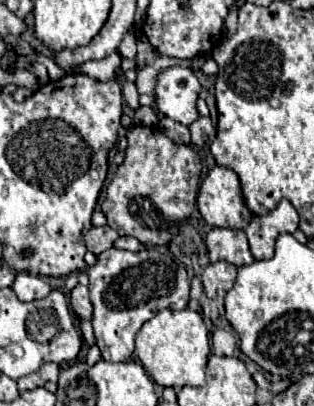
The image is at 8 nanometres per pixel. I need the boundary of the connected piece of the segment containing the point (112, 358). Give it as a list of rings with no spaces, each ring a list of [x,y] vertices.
[[[109,248],[107,252],[99,254],[97,264],[89,268],[89,292],[91,292],[91,302],[93,302],[93,330],[95,330],[97,346],[101,350],[101,358],[107,362],[125,362],[133,356],[135,334],[139,332],[143,322],[153,318],[161,308],[171,308],[171,310],[187,308],[189,278],[187,278],[185,268],[179,268],[171,256],[155,248],[145,248],[139,252]]]

